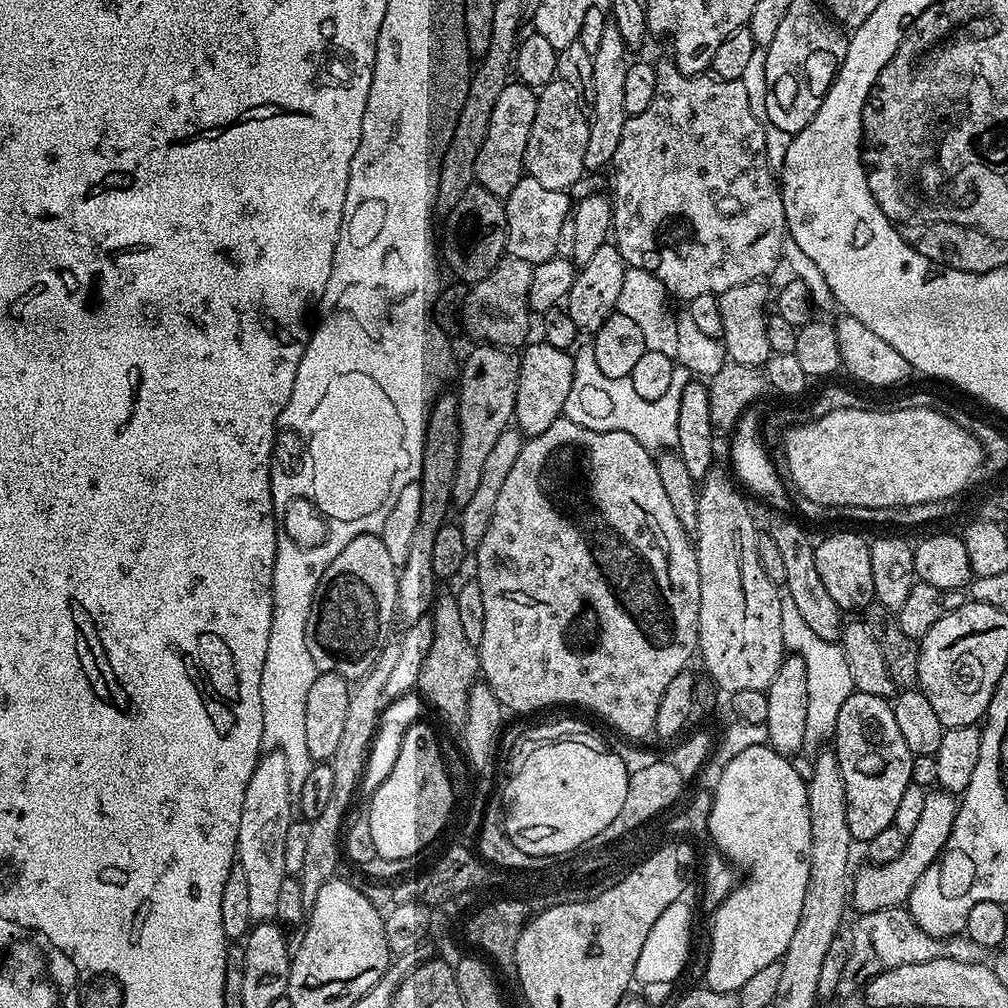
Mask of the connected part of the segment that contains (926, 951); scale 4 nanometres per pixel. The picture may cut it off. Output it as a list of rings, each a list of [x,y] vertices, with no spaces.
[[[907,907],[883,908],[873,912],[865,912],[855,917],[856,925],[852,928],[848,965],[844,976],[860,976],[871,978],[877,972],[894,966],[910,966],[918,962],[930,962],[934,958],[954,958],[954,962],[970,962],[971,964],[983,961],[986,956],[985,949],[979,948],[967,934],[949,936],[946,940],[939,940],[914,922]]]

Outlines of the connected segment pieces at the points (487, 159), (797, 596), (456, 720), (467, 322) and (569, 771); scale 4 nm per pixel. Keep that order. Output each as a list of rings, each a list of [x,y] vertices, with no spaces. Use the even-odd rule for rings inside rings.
[[[509,82],[502,90],[494,111],[490,114],[490,127],[486,130],[486,138],[482,142],[482,150],[478,150],[478,162],[474,162],[475,183],[481,188],[490,190],[490,194],[507,198],[510,190],[518,186],[518,182],[526,175],[524,171],[524,155],[526,142],[530,138],[530,126],[534,126],[534,110],[536,109],[537,93],[519,82]]]
[[[772,514],[768,520],[768,528],[766,528],[766,535],[774,538],[774,543],[782,554],[786,570],[786,578],[782,585],[783,591],[786,593],[787,599],[792,600],[794,606],[798,606],[798,614],[802,614],[806,626],[810,626],[810,630],[814,630],[814,634],[818,634],[818,638],[839,641],[846,620],[838,602],[834,602],[834,598],[830,598],[830,593],[826,591],[826,586],[822,583],[822,577],[818,575],[818,565],[814,563],[816,544],[808,537],[808,532],[802,525],[795,524],[786,517],[788,516],[784,514]]]
[[[437,595],[430,619],[434,626],[434,642],[430,646],[430,654],[426,654],[426,662],[422,662],[416,687],[419,695],[423,696],[431,707],[433,704],[450,723],[460,726],[467,718],[468,695],[472,685],[478,680],[480,671],[478,648],[470,642],[470,638],[466,638],[462,630],[455,595]]]
[[[505,254],[498,262],[498,266],[494,266],[494,270],[490,270],[490,274],[486,274],[486,278],[482,278],[465,291],[464,306],[460,310],[460,319],[462,328],[465,328],[473,336],[473,341],[494,344],[498,348],[509,350],[523,349],[529,343],[528,316],[530,317],[530,309],[528,306],[528,291],[530,290],[532,269],[533,265],[522,262],[522,258],[514,258]]]
[[[556,744],[556,748],[540,748],[540,752],[528,760],[528,765],[524,767],[524,772],[520,772],[512,788],[502,793],[504,825],[510,842],[514,842],[518,850],[526,850],[526,854],[537,858],[545,857],[550,850],[580,850],[588,846],[590,838],[604,830],[617,817],[626,799],[629,774],[625,764],[620,764],[616,757],[591,752],[588,748],[580,748],[580,744]]]

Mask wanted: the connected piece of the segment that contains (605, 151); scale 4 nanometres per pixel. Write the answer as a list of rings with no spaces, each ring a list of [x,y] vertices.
[[[609,22],[606,30],[602,30],[602,38],[598,45],[598,50],[592,54],[592,108],[590,104],[590,119],[588,121],[588,137],[586,138],[586,158],[584,167],[589,173],[596,172],[599,168],[607,169],[614,158],[614,150],[618,150],[618,141],[622,139],[622,130],[624,121],[628,119],[626,114],[626,105],[624,104],[624,80],[626,79],[626,70],[630,63],[630,50],[622,42],[622,34],[618,34],[615,24]]]

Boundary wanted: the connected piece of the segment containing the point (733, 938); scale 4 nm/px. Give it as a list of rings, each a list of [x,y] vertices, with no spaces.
[[[759,744],[758,746],[750,746],[750,750],[742,750],[742,754],[738,754],[738,758],[734,758],[722,770],[722,778],[718,778],[718,782],[714,785],[712,795],[712,809],[706,821],[706,829],[712,835],[712,840],[717,844],[715,846],[722,853],[723,857],[731,862],[737,869],[745,868],[748,871],[748,877],[741,879],[728,897],[718,906],[716,912],[711,913],[712,920],[712,945],[706,949],[708,965],[702,977],[703,983],[707,987],[712,988],[715,992],[735,992],[739,993],[742,986],[746,986],[746,982],[750,982],[750,978],[754,978],[754,974],[758,974],[758,970],[762,970],[765,966],[777,963],[783,957],[784,952],[790,946],[790,938],[794,938],[794,929],[798,926],[798,918],[802,918],[802,902],[806,899],[806,882],[810,882],[810,806],[808,805],[808,785],[806,781],[798,776],[791,759],[780,755],[768,744]]]

